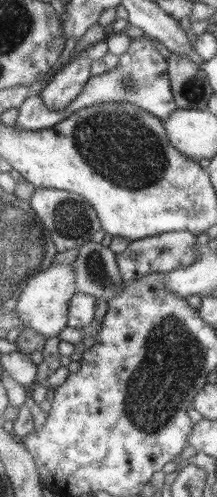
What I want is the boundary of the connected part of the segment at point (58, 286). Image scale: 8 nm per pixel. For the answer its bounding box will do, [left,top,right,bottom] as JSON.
[16,263,76,338]

